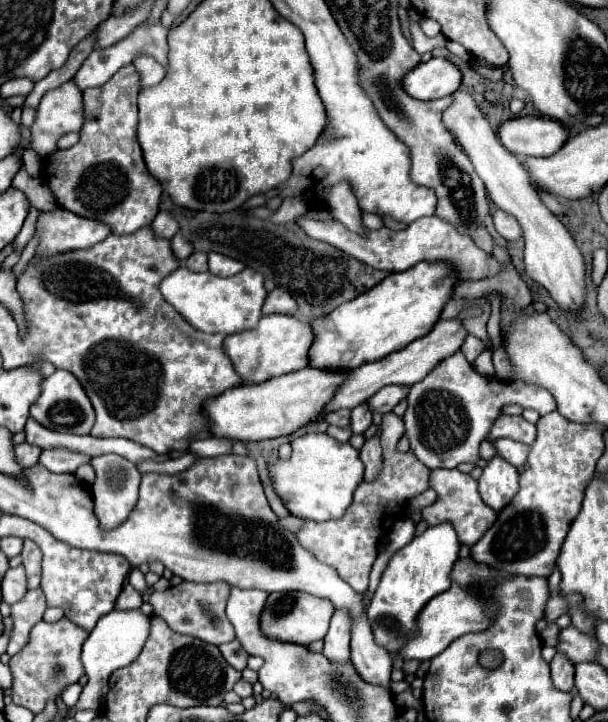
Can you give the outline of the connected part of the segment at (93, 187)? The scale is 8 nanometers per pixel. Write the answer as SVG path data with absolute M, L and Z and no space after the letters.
M131 64L119 68L103 86L85 90L85 122L79 142L67 150L55 150L43 166L43 180L61 208L107 222L113 234L131 234L151 224L159 212L163 192L159 180L149 174L137 142L139 90L139 74Z

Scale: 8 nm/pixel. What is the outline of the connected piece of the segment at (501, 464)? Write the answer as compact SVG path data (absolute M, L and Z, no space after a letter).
M493 456L479 478L479 494L495 512L503 510L519 490L519 472L501 456Z

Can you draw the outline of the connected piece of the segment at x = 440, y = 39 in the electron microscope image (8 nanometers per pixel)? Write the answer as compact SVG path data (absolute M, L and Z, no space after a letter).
M419 23L410 24L411 43L418 54L423 55L430 52L436 47L445 47L447 39L443 34L439 34L435 38L429 38L424 35Z

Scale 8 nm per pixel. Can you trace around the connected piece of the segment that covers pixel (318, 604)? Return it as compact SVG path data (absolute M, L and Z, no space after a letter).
M273 592L265 602L265 610L261 612L259 626L267 638L307 646L315 640L321 640L327 634L331 616L333 616L333 604L329 600L313 598L311 594L305 592L287 592L287 610L285 610L285 594Z

